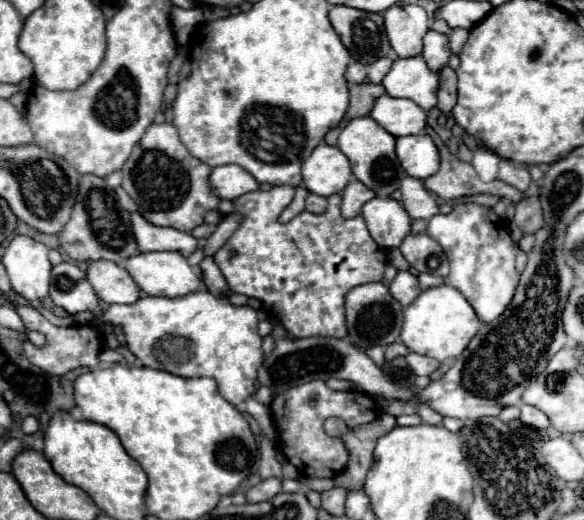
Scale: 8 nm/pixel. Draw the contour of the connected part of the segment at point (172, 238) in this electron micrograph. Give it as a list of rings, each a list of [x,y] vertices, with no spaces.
[[[132,212],[132,230],[134,230],[140,252],[174,250],[188,258],[188,254],[192,254],[198,246],[198,240],[192,234],[176,228],[154,226],[146,218],[142,218],[138,212]]]

